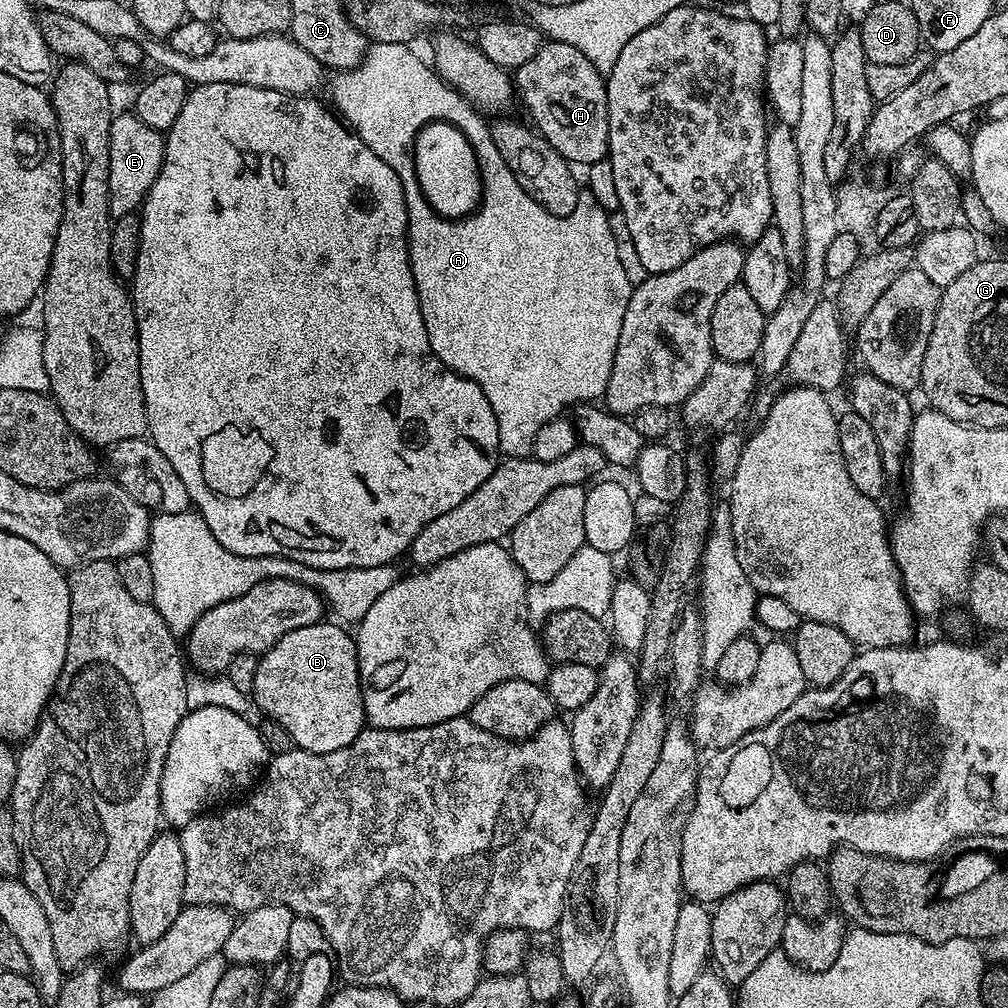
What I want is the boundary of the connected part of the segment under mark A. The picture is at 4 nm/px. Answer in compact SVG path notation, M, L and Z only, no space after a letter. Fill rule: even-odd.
M372 44L355 66L337 71L333 75L336 77L332 80L332 100L336 103L337 108L335 111L342 117L343 123L347 124L358 138L362 138L362 142L366 142L366 146L370 146L370 150L374 150L374 154L378 154L378 158L382 158L382 162L386 162L386 166L390 166L390 170L394 170L394 174L398 174L398 182L402 184L402 194L406 202L408 257L412 263L412 273L418 290L422 322L426 326L426 334L430 338L430 346L434 350L434 354L450 370L454 370L467 380L473 380L482 390L482 394L486 394L486 402L490 402L490 406L494 410L494 418L498 422L501 453L508 458L524 458L532 451L536 431L546 422L557 419L563 413L560 411L564 407L567 409L569 406L585 402L596 402L603 397L606 386L610 382L610 370L614 366L618 338L622 334L622 318L626 314L626 306L630 302L634 280L628 277L628 272L624 269L623 262L620 261L620 248L616 245L611 230L608 229L608 216L604 213L603 206L588 193L588 190L581 191L574 210L565 216L550 214L541 204L534 202L534 198L530 194L526 194L526 190L522 190L522 186L518 186L518 178L514 178L510 166L506 166L506 162L502 162L502 154L498 154L498 146L494 146L490 135L489 121L477 112L472 107L472 103L465 100L455 88L445 84L427 63L424 65L411 52L412 50L406 44ZM432 121L444 121L457 127L461 134L468 139L469 146L473 148L473 154L476 156L482 195L474 214L467 215L463 219L444 219L432 208L420 189L413 160L413 144L418 131Z

